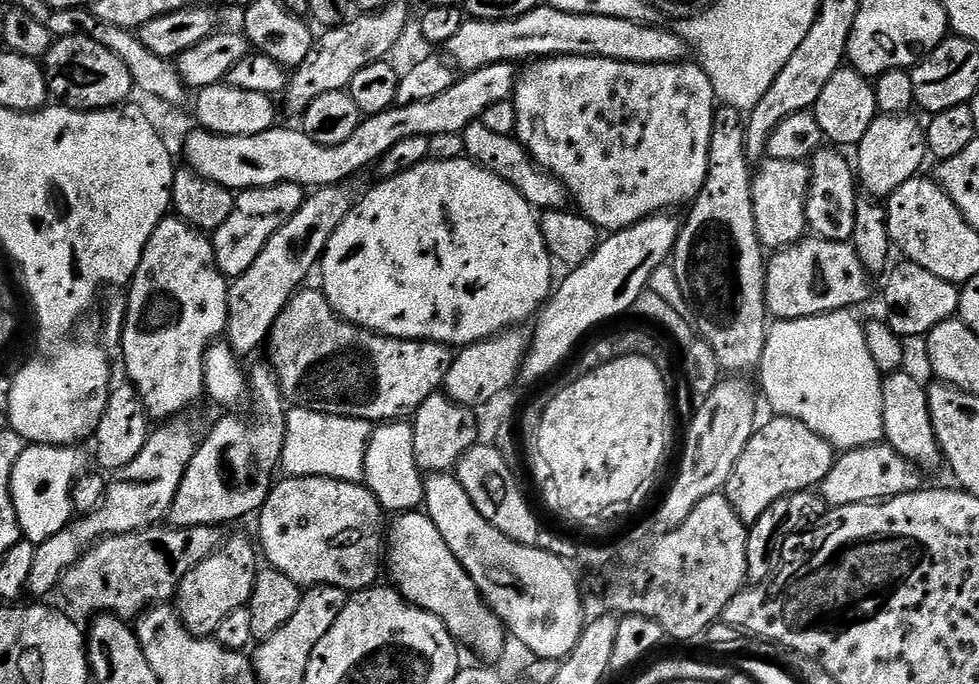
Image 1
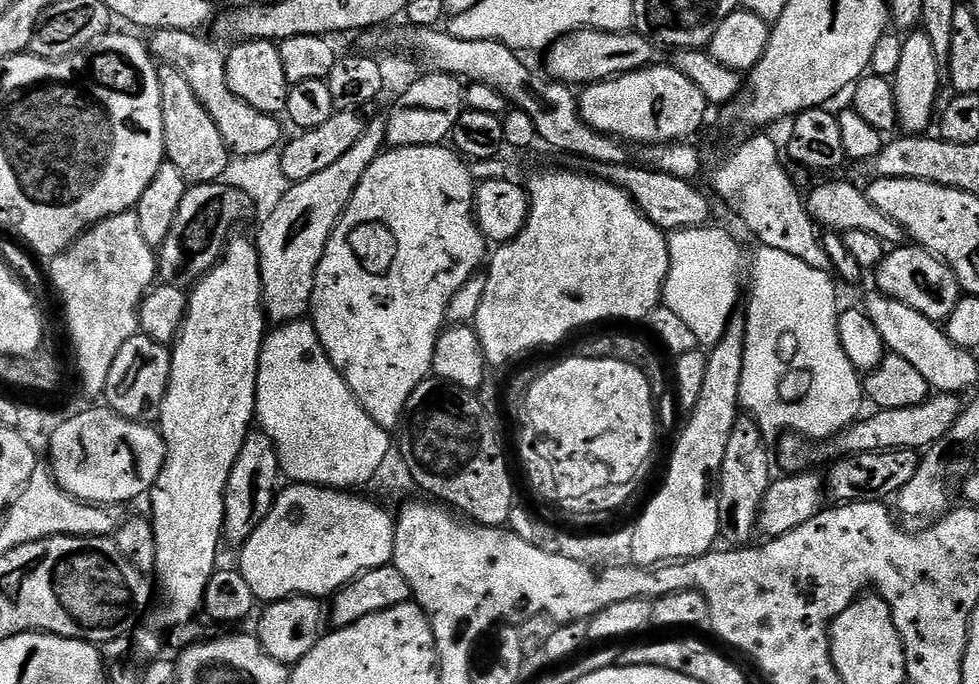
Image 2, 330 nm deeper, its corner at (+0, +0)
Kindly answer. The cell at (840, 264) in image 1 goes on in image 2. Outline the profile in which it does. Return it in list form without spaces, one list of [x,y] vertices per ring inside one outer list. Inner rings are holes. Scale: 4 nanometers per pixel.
[[[919,246],[893,247],[875,268],[874,276],[875,287],[884,295],[918,310],[918,314],[937,322],[946,321],[950,314],[954,314],[954,306],[958,306],[962,295],[958,278],[954,278],[950,266],[946,266],[937,256],[931,256]]]

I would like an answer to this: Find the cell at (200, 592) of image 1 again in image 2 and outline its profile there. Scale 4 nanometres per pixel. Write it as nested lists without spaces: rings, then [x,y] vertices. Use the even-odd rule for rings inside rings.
[[[263,430],[249,432],[246,442],[242,442],[238,462],[234,462],[234,470],[230,470],[230,478],[226,482],[223,539],[227,543],[229,540],[235,546],[242,546],[250,538],[250,534],[258,530],[258,526],[274,506],[281,487],[280,480],[282,481],[280,459],[272,440]]]

